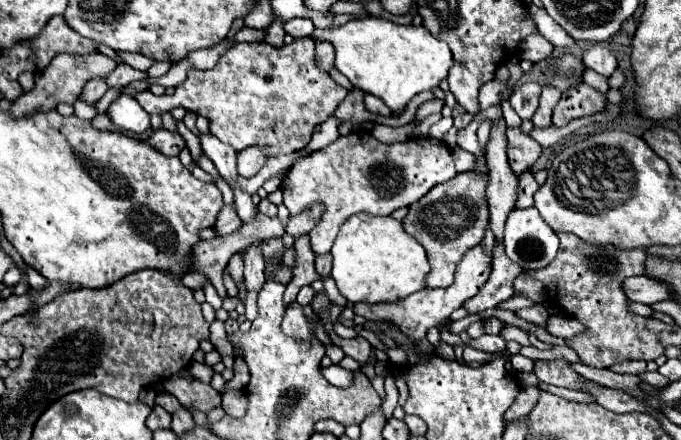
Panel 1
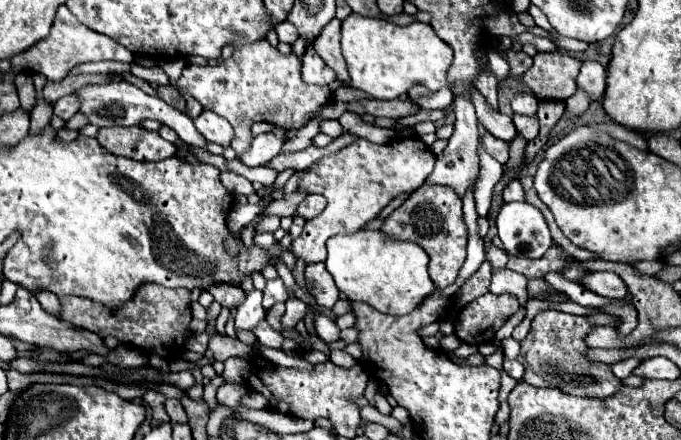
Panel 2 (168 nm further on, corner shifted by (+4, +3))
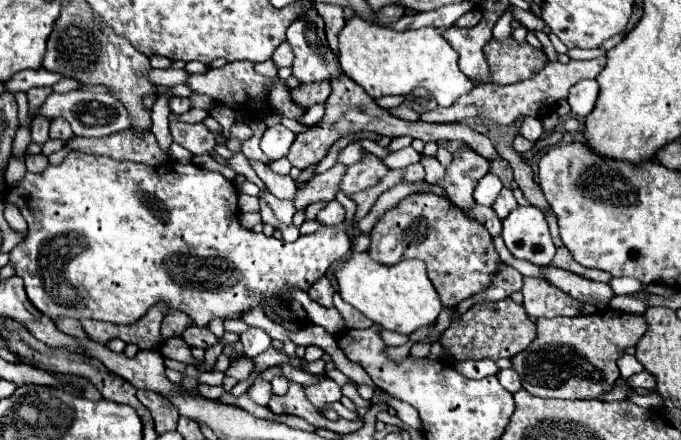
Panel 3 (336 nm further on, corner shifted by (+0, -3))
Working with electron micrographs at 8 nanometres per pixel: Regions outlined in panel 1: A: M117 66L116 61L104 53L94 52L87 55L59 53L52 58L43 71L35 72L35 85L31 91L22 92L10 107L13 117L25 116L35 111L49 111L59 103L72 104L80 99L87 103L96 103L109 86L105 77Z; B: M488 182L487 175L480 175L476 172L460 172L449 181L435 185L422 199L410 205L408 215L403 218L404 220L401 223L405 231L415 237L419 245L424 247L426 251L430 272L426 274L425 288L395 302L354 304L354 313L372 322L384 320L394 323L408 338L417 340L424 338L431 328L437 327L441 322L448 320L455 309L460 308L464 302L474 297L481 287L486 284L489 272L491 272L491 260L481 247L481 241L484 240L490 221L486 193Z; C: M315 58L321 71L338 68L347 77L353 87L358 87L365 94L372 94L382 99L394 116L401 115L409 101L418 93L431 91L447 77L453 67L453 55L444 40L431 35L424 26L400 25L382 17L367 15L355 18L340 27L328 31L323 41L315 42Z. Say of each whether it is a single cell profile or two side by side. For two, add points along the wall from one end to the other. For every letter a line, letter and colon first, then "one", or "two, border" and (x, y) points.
A: two, border (104, 77), (101, 75), (92, 77), (83, 86), (79, 98)
B: two, border (480, 244), (470, 247), (458, 260), (454, 267), (454, 278), (448, 286), (425, 288)
C: two, border (324, 40), (328, 41), (334, 49), (333, 64), (335, 66)

